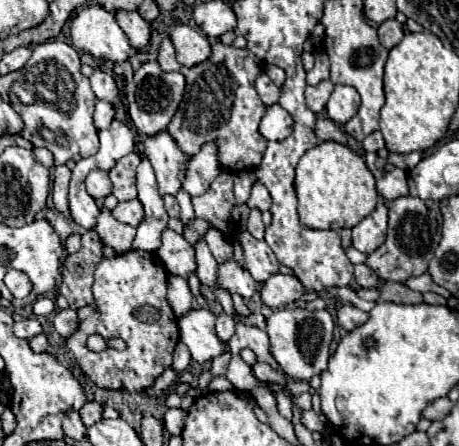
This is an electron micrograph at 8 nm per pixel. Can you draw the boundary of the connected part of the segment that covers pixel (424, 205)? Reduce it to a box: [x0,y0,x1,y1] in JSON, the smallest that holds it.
[366,196,442,282]

